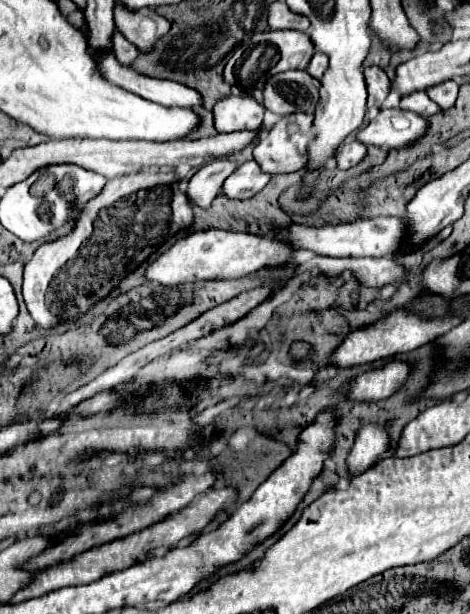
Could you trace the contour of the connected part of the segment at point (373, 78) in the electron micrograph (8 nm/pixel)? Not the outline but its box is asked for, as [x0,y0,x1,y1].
[364,67,390,107]

